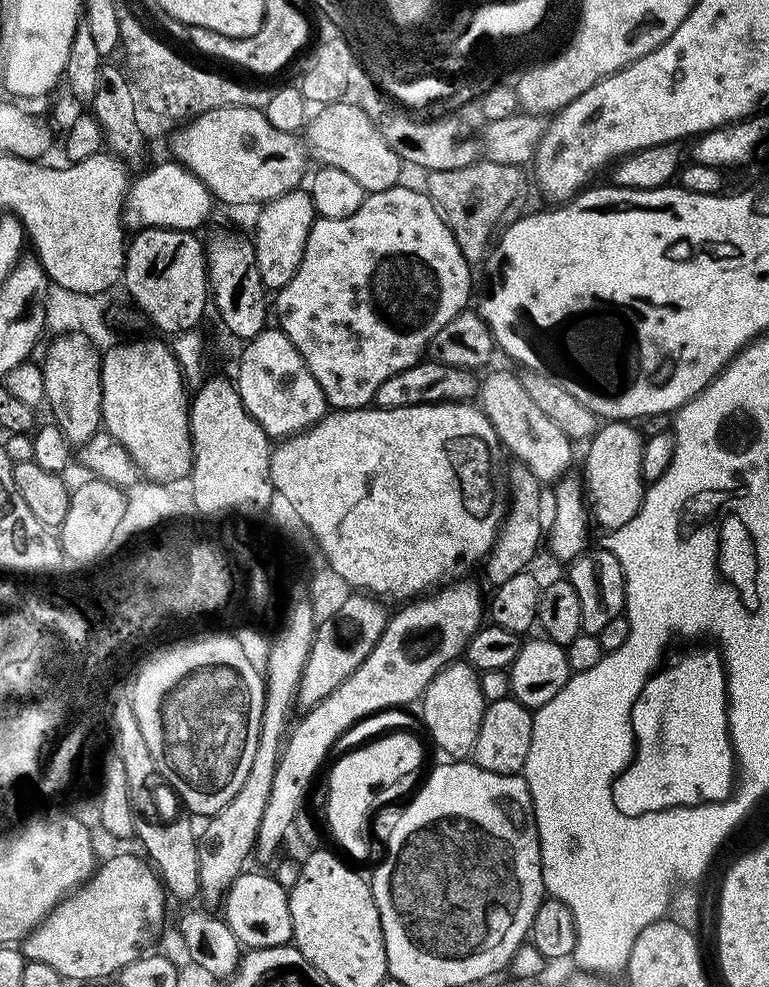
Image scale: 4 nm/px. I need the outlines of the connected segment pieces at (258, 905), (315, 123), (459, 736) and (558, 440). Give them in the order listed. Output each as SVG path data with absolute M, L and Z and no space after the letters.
M245 870L228 887L228 894L222 901L222 919L234 930L245 949L277 948L292 940L292 919L288 905L289 889L276 881L275 875Z
M348 103L325 104L317 111L320 112L317 116L315 113L309 119L306 125L306 133L308 132L306 144L310 149L311 159L320 160L316 162L329 168L346 170L346 174L351 174L358 181L358 186L364 188L365 193L381 192L387 188L397 187L401 183L402 161L400 156L394 154L394 150L390 150L386 138L378 134L374 122L366 118L359 103Z
M467 662L447 664L426 686L418 701L420 716L428 736L445 752L445 757L460 762L471 757L478 730L482 726L486 701L480 685L480 672Z
M492 372L478 384L478 407L490 418L501 445L509 457L514 456L523 467L530 470L541 485L552 486L569 475L574 442L530 399L522 387L519 375L512 372Z

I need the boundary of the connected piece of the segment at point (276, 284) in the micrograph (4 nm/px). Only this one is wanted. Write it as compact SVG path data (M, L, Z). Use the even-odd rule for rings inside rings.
M308 190L287 192L278 198L269 200L259 209L256 216L256 261L258 274L262 274L265 289L279 290L294 278L306 250L306 238L310 238L312 224L317 220L316 207L312 193Z

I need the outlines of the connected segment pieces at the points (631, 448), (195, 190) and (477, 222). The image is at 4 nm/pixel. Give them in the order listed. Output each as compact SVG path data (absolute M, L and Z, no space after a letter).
M622 420L604 422L596 429L596 435L587 441L588 453L584 456L582 483L590 516L607 530L626 526L644 501L646 481L642 474L642 450L645 437L631 423Z
M168 158L165 164L149 170L131 183L128 199L124 201L124 222L129 229L173 228L183 232L196 232L212 212L212 191L183 164Z
M481 158L475 164L462 166L458 170L427 173L428 196L436 203L440 216L450 226L469 265L476 266L479 260L483 261L501 229L513 224L525 211L530 180L524 177L524 171L519 164L503 164Z

